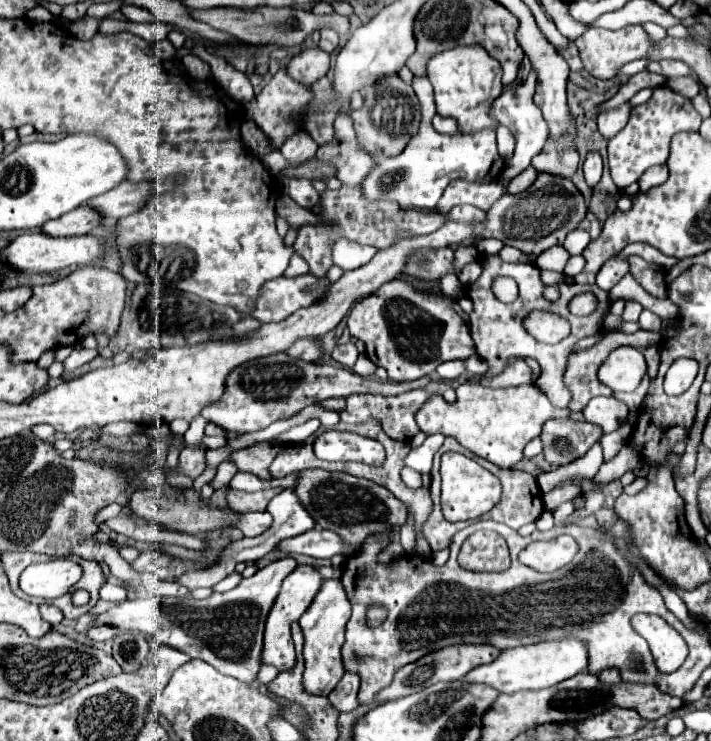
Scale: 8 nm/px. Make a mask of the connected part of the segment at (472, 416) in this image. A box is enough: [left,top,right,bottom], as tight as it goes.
[416,384,570,468]

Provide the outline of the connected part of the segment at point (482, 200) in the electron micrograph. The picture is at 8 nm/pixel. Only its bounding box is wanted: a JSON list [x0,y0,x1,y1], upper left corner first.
[438,178,504,214]

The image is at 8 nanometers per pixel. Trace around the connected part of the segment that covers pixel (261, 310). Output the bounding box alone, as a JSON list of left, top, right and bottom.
[252,274,332,322]

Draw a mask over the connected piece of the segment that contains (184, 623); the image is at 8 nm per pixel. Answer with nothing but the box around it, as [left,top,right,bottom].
[96,556,296,682]

